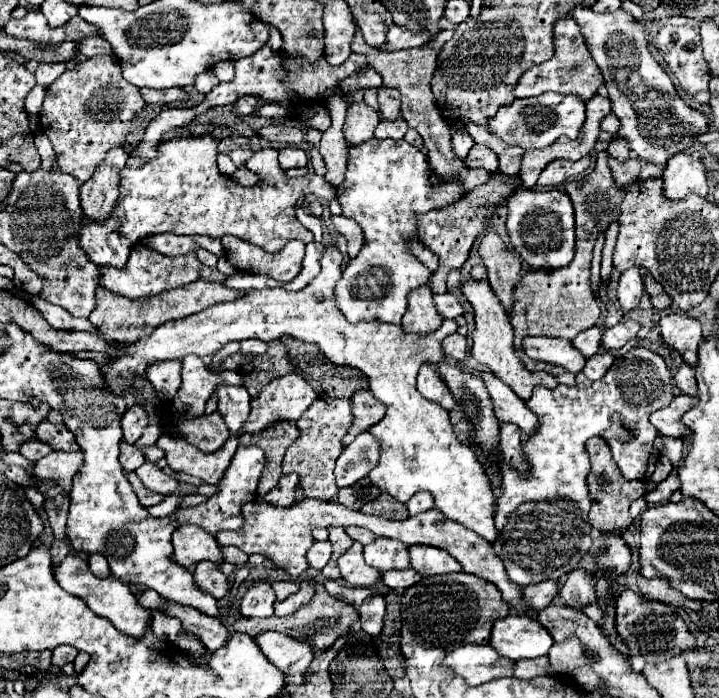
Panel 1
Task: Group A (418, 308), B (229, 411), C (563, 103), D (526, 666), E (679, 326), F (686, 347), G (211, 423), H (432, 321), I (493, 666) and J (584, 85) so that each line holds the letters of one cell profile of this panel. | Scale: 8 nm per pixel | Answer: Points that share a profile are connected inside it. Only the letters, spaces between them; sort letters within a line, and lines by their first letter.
A H
B
C
D
E F
G
I
J

